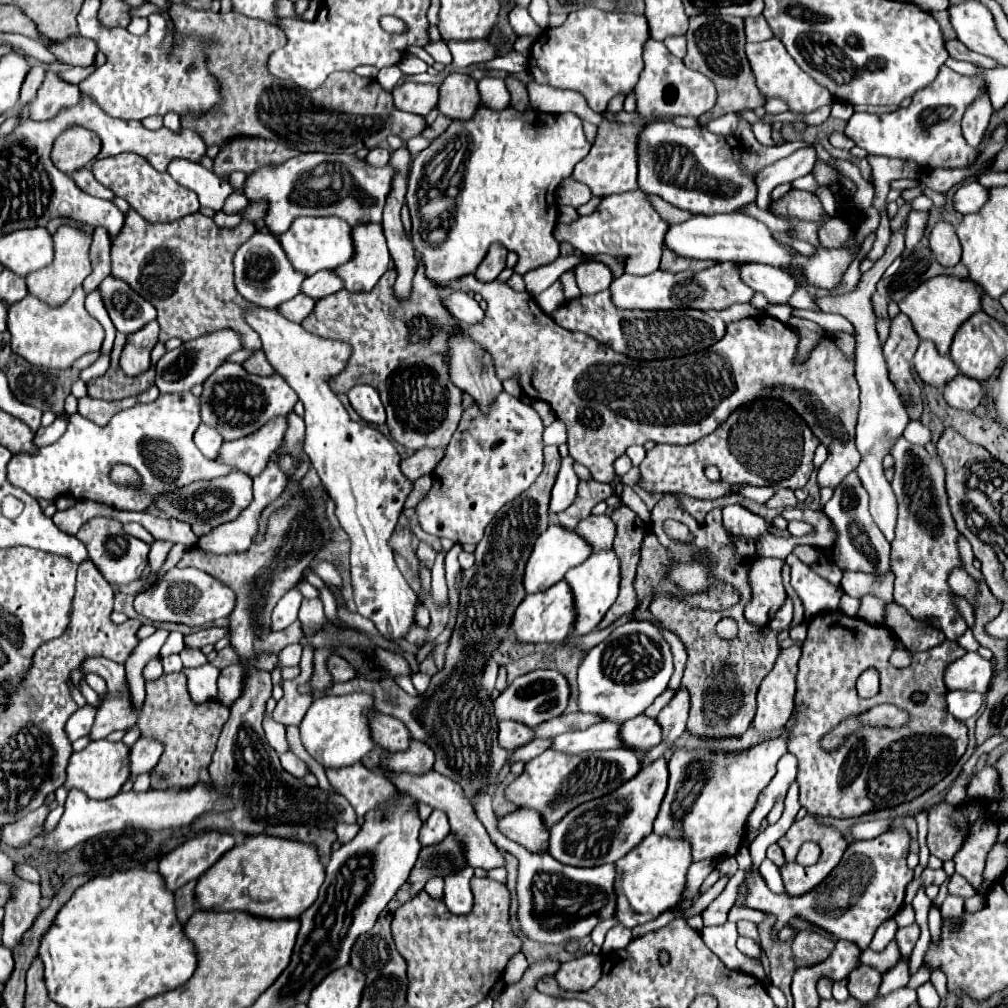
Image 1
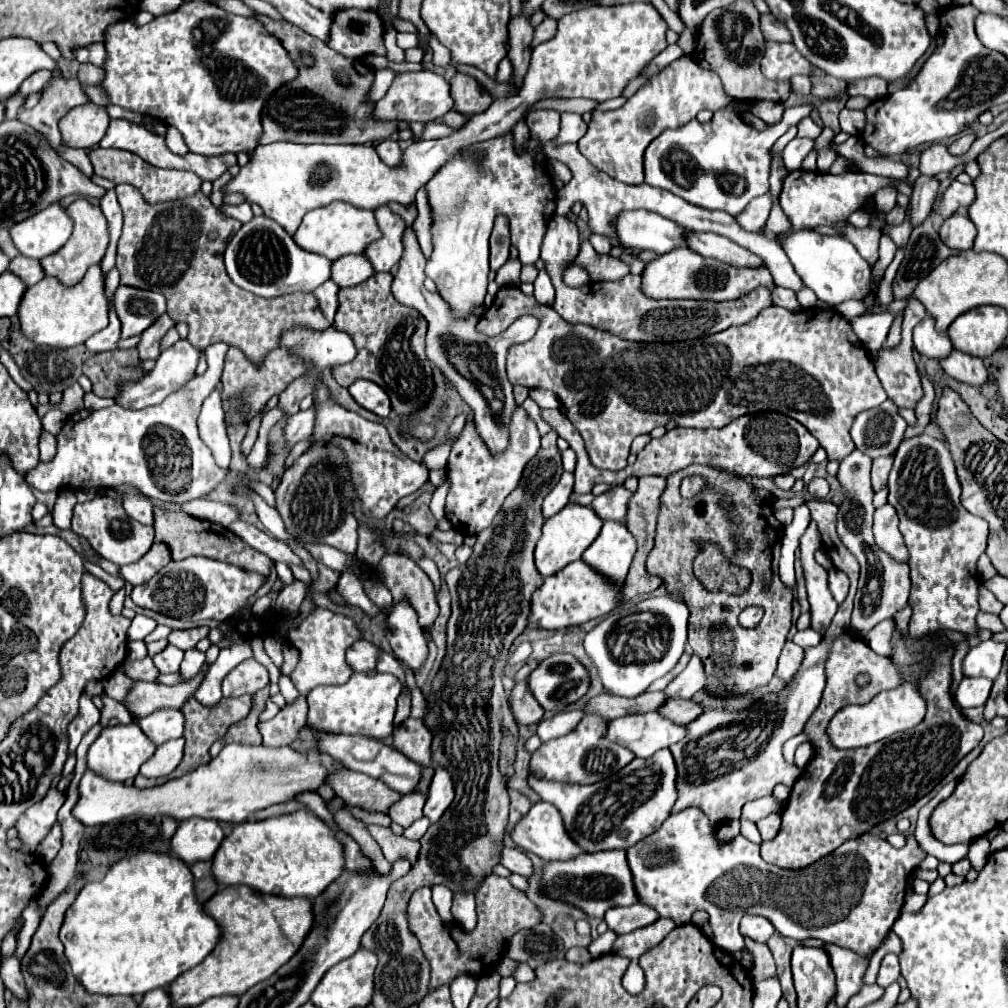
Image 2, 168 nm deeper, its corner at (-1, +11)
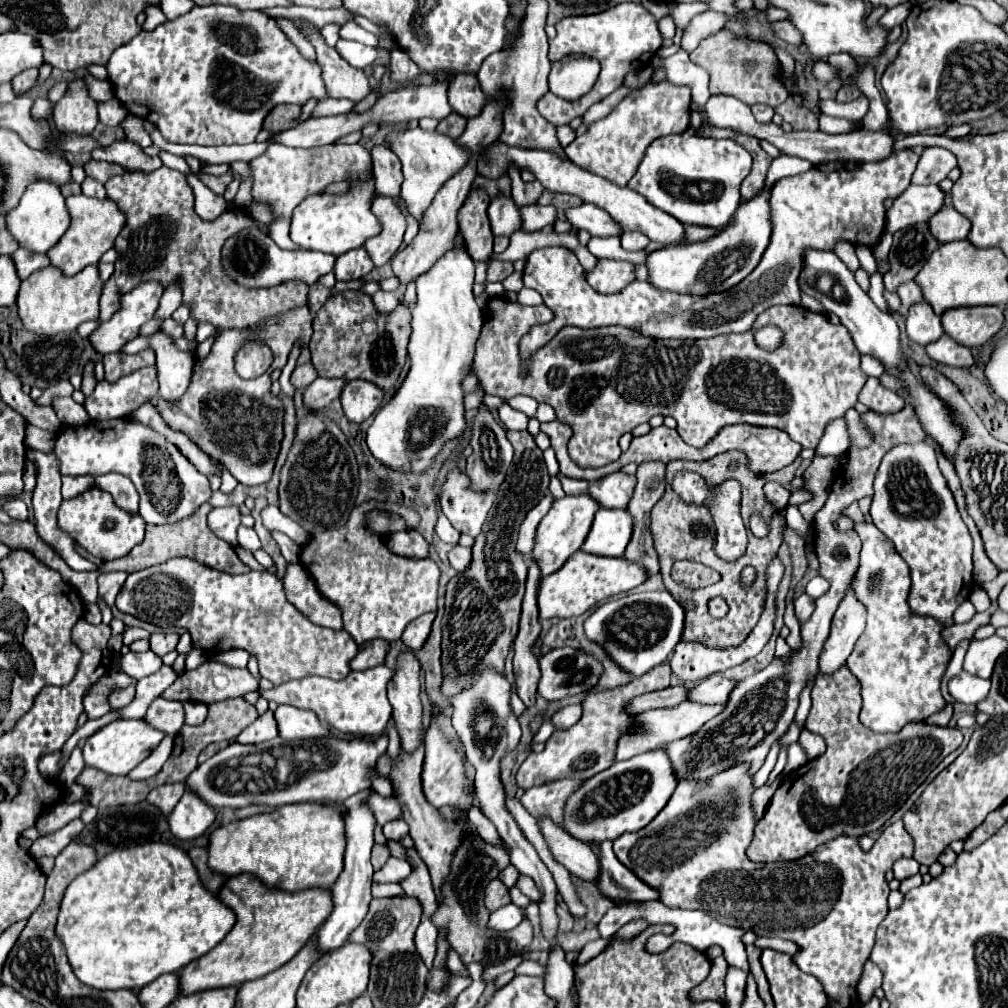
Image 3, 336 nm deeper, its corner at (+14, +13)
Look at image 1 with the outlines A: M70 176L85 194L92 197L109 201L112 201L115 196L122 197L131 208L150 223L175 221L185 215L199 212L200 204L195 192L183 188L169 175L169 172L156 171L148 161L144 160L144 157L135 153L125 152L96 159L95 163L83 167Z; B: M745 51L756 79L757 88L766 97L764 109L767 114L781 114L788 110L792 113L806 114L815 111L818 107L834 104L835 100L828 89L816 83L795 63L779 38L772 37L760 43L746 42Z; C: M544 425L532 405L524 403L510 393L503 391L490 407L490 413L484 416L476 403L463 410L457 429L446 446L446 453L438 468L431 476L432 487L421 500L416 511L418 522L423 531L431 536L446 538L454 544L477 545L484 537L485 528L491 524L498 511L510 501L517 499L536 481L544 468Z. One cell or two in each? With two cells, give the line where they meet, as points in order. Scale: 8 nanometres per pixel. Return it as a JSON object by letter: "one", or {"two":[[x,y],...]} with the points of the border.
{"A":{"two":[[89,166],[92,174],[116,195]]},"B":{"two":[[766,98],[780,98],[789,109]]},"C":"one"}

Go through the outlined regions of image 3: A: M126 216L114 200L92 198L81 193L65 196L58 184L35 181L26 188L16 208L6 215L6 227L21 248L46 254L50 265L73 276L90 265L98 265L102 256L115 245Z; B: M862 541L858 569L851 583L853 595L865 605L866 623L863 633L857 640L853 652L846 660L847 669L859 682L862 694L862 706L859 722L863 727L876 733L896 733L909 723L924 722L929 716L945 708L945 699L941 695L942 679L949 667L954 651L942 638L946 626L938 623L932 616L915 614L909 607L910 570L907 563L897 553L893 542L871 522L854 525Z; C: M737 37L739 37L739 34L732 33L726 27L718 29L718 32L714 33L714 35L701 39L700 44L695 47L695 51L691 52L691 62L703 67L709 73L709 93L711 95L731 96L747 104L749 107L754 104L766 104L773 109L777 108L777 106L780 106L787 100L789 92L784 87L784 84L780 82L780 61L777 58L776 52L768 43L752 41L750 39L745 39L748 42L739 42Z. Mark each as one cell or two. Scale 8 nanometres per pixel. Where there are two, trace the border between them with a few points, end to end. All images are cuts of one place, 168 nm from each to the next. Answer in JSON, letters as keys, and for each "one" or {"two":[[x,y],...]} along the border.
{"A":{"two":[[66,199],[70,223],[59,239],[45,252]]},"B":"one","C":"one"}

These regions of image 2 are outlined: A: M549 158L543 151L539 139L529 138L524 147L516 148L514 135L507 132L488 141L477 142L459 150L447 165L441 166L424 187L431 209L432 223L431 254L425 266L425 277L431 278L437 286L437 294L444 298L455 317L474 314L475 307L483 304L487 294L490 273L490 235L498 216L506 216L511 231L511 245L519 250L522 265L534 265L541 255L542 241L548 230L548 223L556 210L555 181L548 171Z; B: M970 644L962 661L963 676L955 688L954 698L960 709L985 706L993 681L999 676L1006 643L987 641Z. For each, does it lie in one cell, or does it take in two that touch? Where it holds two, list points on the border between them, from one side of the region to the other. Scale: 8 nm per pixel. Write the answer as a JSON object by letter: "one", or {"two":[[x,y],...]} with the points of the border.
{"A":"one","B":{"two":[[965,677],[983,676],[993,680]]}}

